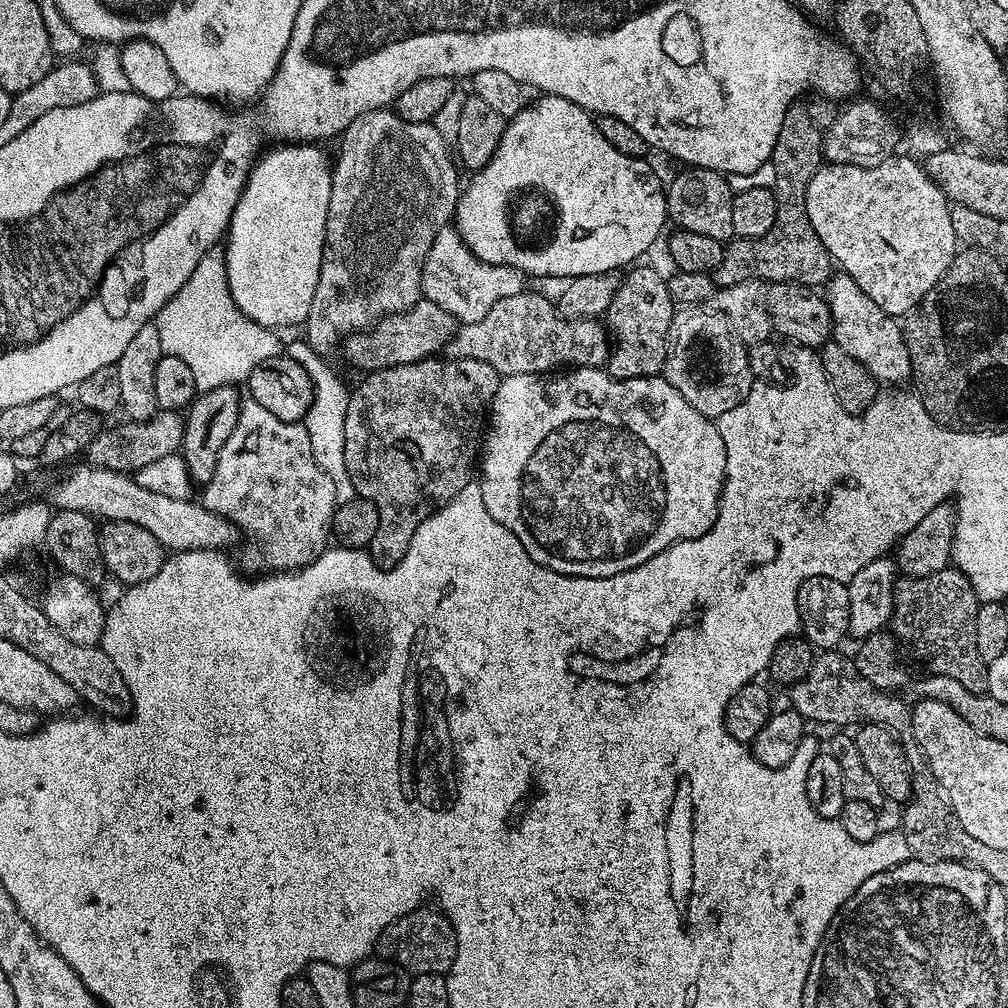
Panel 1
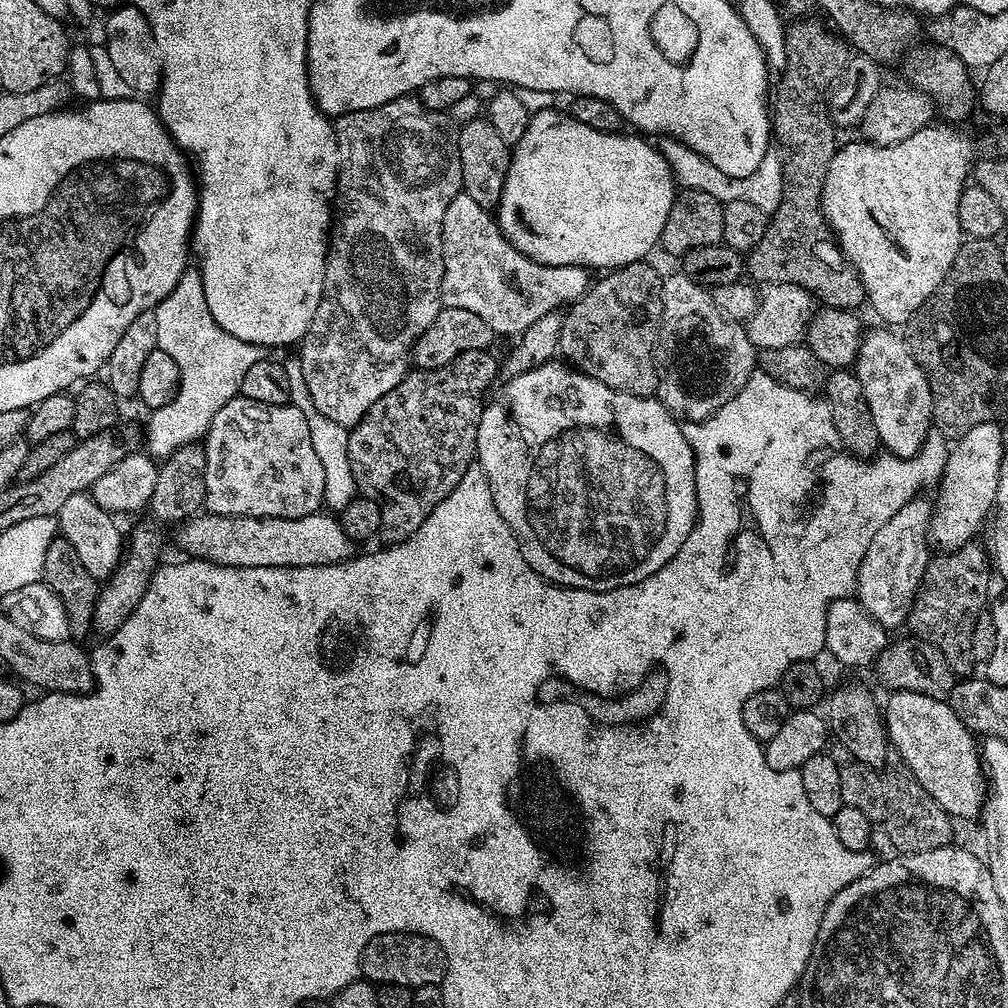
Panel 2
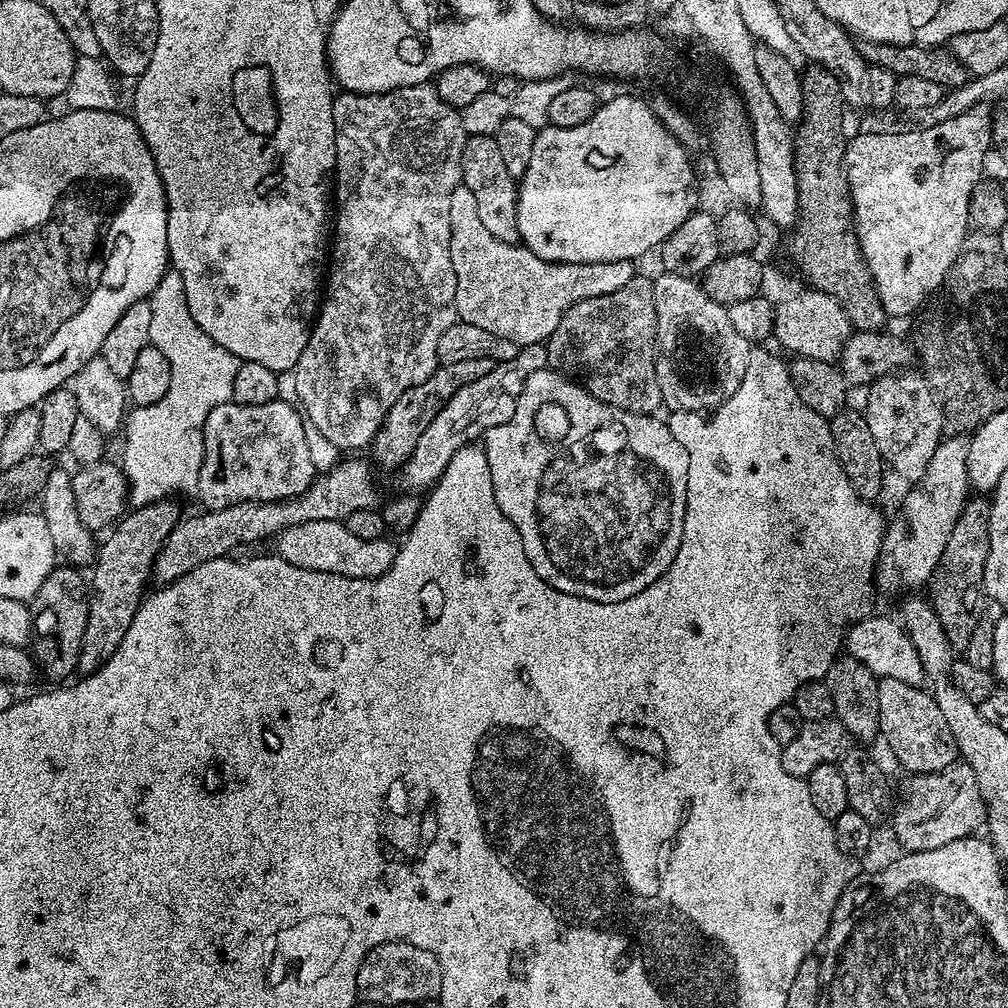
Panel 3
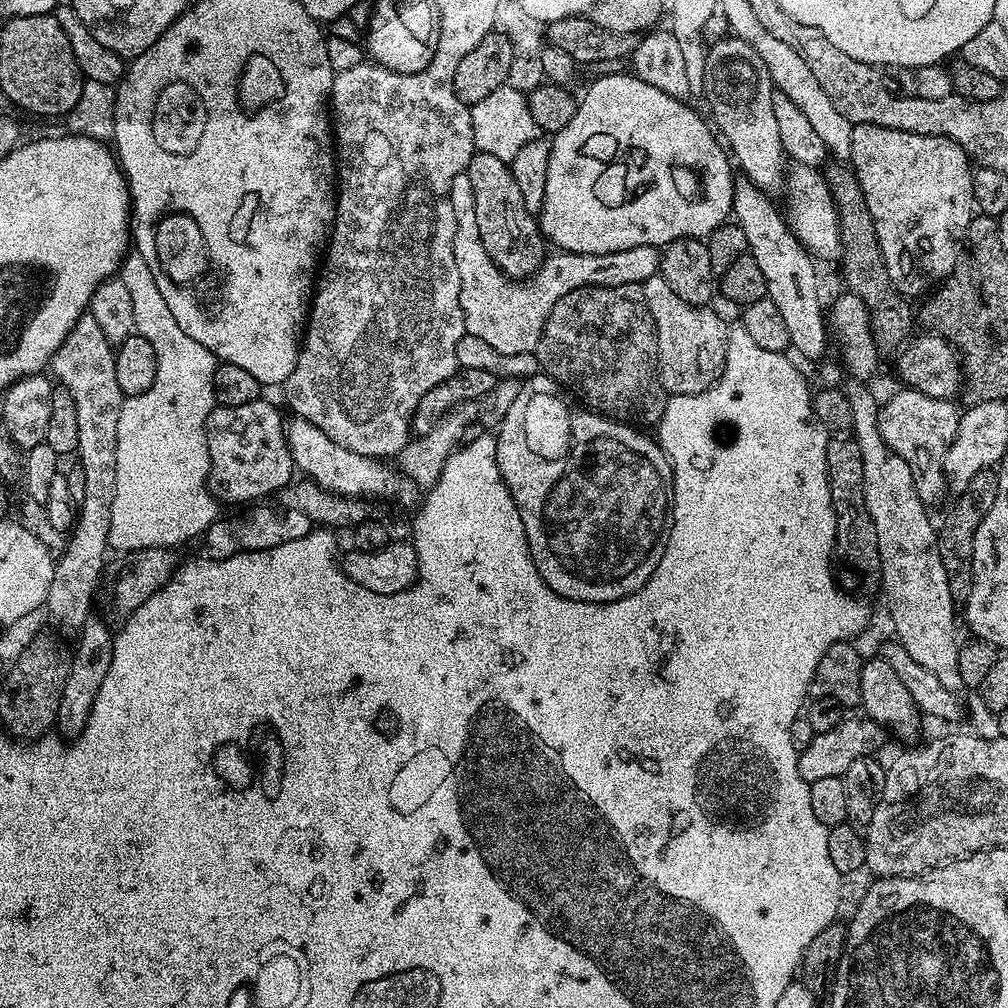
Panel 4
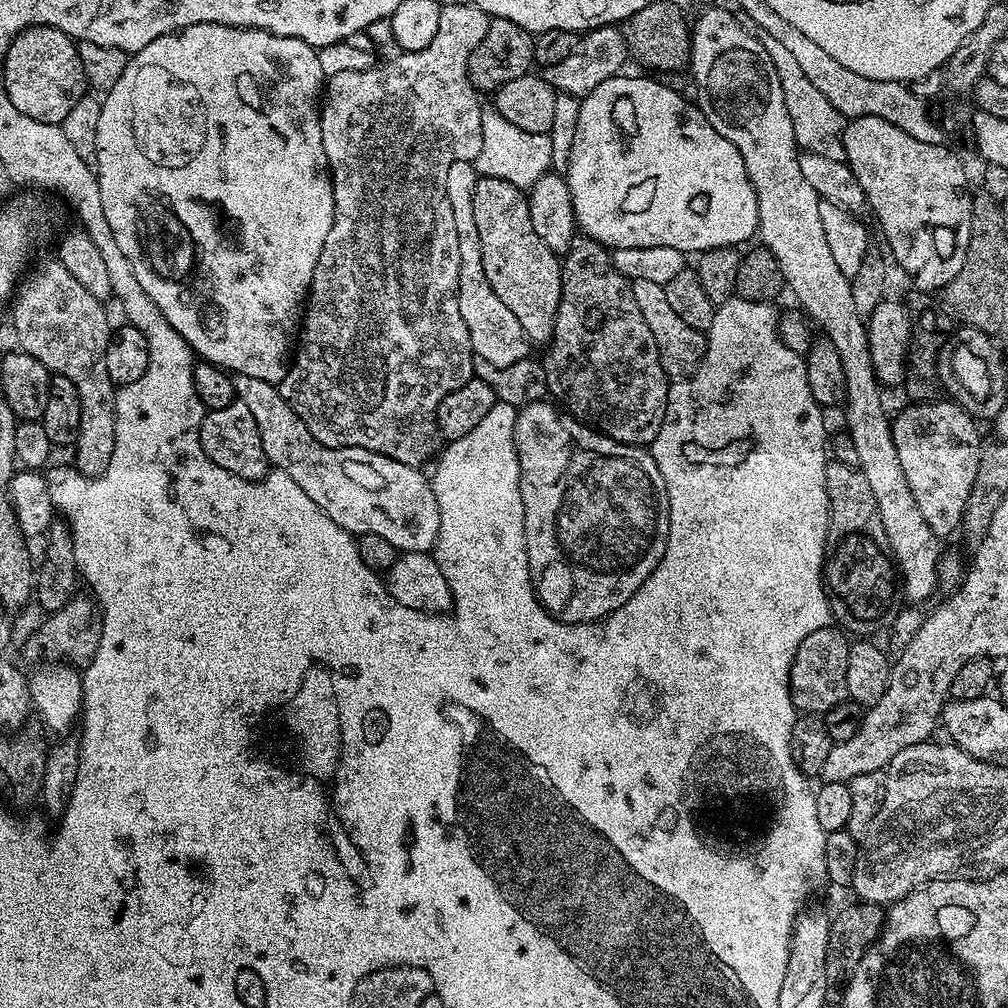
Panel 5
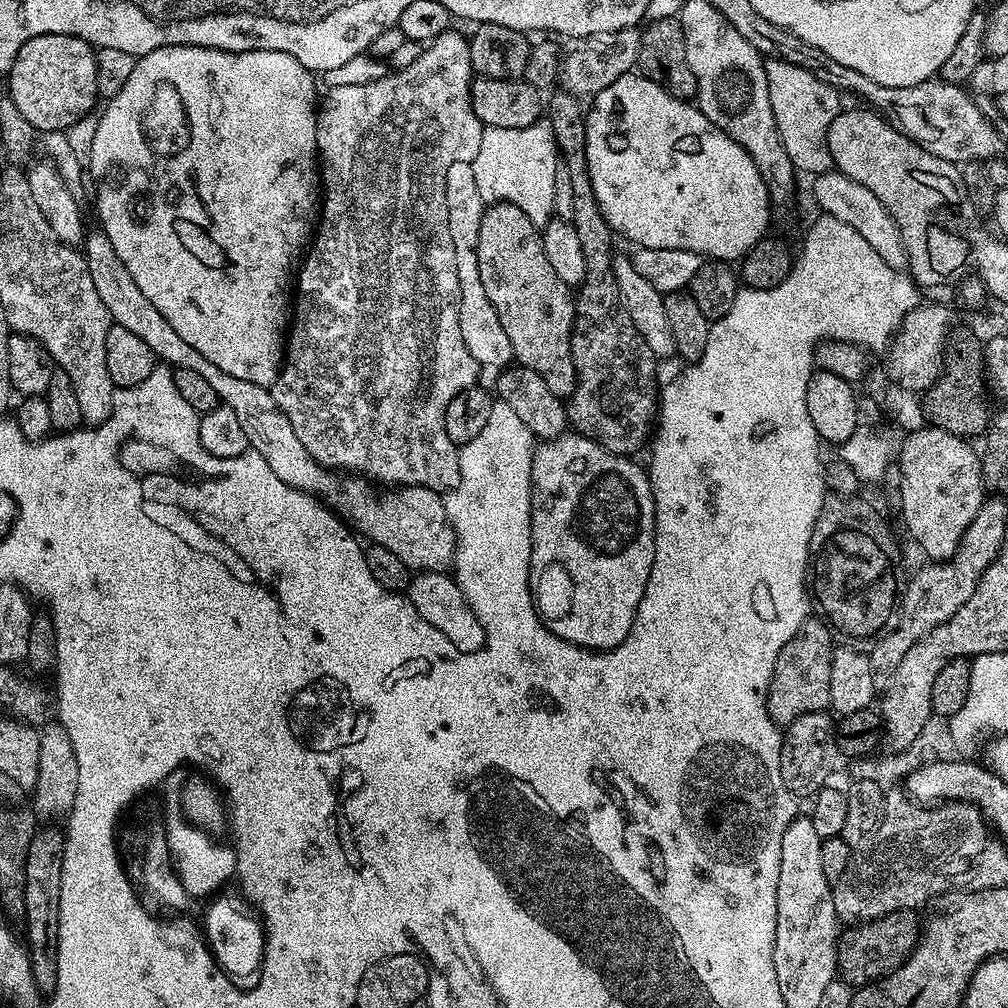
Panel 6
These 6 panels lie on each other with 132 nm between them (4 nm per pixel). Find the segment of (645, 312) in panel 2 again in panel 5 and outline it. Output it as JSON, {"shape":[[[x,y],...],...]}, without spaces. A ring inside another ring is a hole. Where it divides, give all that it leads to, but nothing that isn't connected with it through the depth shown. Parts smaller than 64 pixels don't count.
{"shape":[[[577,234],[572,239],[572,244],[567,252],[563,253],[560,266],[562,274],[562,294],[558,302],[558,314],[554,318],[554,330],[552,338],[547,345],[548,353],[542,356],[544,373],[546,374],[547,395],[553,396],[555,403],[567,415],[574,417],[582,424],[587,424],[589,428],[595,428],[603,436],[614,438],[623,444],[634,444],[637,446],[651,446],[654,438],[658,438],[658,430],[662,430],[662,422],[666,414],[666,402],[668,401],[668,390],[670,387],[670,377],[664,373],[664,367],[658,354],[658,342],[654,342],[654,334],[650,334],[650,326],[646,326],[646,318],[642,318],[642,310],[638,310],[638,302],[634,302],[634,290],[631,283],[619,272],[612,261],[612,252],[599,244],[594,238],[583,234]]]}

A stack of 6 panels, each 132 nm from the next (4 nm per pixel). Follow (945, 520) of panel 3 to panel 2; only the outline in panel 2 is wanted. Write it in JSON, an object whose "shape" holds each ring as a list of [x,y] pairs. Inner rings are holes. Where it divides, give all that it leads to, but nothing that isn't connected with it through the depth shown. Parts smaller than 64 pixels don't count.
{"shape":[[[917,498],[906,502],[870,542],[870,550],[860,559],[860,569],[856,575],[855,599],[868,611],[870,618],[878,621],[882,627],[895,630],[904,628],[908,615],[912,612],[914,598],[920,584],[924,581],[926,566],[930,559],[930,537],[928,527],[932,521],[931,499]]]}

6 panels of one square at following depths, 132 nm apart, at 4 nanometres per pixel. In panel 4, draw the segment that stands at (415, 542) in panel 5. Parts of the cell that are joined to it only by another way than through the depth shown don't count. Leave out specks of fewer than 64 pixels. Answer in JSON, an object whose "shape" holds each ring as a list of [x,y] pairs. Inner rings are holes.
{"shape":[[[292,418],[287,421],[286,435],[288,449],[292,455],[292,462],[297,473],[303,474],[313,484],[322,486],[335,496],[354,496],[357,498],[373,498],[372,496],[392,496],[396,494],[402,503],[408,504],[412,500],[411,483],[399,471],[387,468],[383,459],[375,456],[354,454],[354,450],[346,450],[346,446],[338,446],[318,426],[308,420]]]}

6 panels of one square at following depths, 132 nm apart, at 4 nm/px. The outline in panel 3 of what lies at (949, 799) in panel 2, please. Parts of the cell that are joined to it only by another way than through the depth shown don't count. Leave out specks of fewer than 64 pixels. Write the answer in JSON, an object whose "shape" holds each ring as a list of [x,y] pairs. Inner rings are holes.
{"shape":[[[898,678],[880,680],[876,689],[880,715],[879,735],[882,740],[884,736],[889,750],[896,755],[897,762],[908,774],[941,772],[946,766],[957,763],[954,734],[950,734],[950,726],[946,726],[946,718],[942,718],[942,710],[938,710],[938,702],[934,702],[931,691],[898,682]]]}

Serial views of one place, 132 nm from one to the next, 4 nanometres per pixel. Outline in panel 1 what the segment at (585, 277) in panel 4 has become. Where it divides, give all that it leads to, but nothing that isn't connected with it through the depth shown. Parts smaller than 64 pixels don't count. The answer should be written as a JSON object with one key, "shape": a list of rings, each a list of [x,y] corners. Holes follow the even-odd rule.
{"shape":[[[452,226],[438,230],[438,238],[434,238],[430,254],[426,254],[420,275],[423,299],[434,302],[434,306],[442,306],[442,310],[446,310],[460,324],[479,322],[486,318],[486,310],[490,310],[494,302],[502,302],[502,298],[511,298],[525,291],[524,283],[526,277],[517,268],[479,260]]]}

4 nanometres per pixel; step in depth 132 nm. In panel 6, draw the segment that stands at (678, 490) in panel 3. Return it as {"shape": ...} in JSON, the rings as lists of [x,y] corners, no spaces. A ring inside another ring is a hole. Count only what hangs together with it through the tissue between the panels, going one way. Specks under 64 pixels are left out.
{"shape":[[[572,430],[565,431],[564,435],[556,436],[552,440],[537,443],[532,453],[532,553],[528,571],[528,586],[532,589],[532,603],[535,604],[544,625],[555,636],[571,644],[577,644],[579,648],[591,648],[593,652],[609,652],[623,642],[626,634],[630,634],[630,626],[634,622],[638,602],[642,602],[642,594],[646,590],[646,582],[654,566],[656,499],[652,493],[652,484],[648,480],[647,471],[641,465],[639,468],[636,462],[635,459],[614,454],[598,442]]]}

